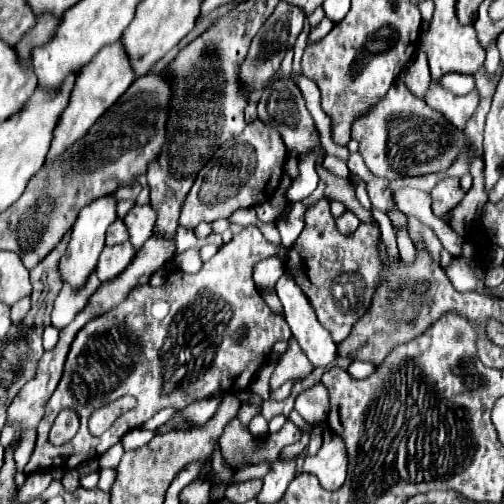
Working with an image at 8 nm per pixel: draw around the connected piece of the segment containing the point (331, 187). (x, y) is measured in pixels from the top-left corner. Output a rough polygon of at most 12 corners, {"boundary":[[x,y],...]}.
{"boundary":[[318,167],[326,181],[326,199],[338,199],[360,221],[372,221],[372,213],[358,203],[352,183]]}

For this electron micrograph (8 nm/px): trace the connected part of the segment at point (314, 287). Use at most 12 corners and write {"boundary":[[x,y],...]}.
{"boundary":[[306,211],[286,271],[336,343],[380,287],[380,225]]}

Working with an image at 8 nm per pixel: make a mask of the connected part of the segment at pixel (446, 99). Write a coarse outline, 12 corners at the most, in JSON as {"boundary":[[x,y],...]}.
{"boundary":[[432,83],[426,103],[456,129],[466,129],[480,95],[452,95]]}

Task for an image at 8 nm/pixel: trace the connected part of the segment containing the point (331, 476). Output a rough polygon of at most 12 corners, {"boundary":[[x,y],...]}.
{"boundary":[[326,431],[318,455],[302,471],[334,491],[346,479],[348,453],[336,433]]}

